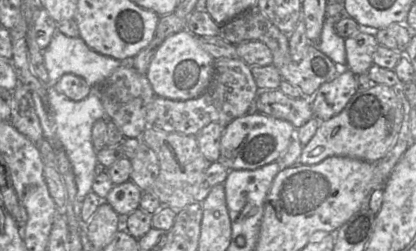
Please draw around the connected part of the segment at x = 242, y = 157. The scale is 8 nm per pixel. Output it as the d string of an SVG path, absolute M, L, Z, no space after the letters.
M248 112L225 126L220 142L218 162L229 170L255 170L276 162L287 150L295 137L296 130L286 120L277 119L259 112Z

